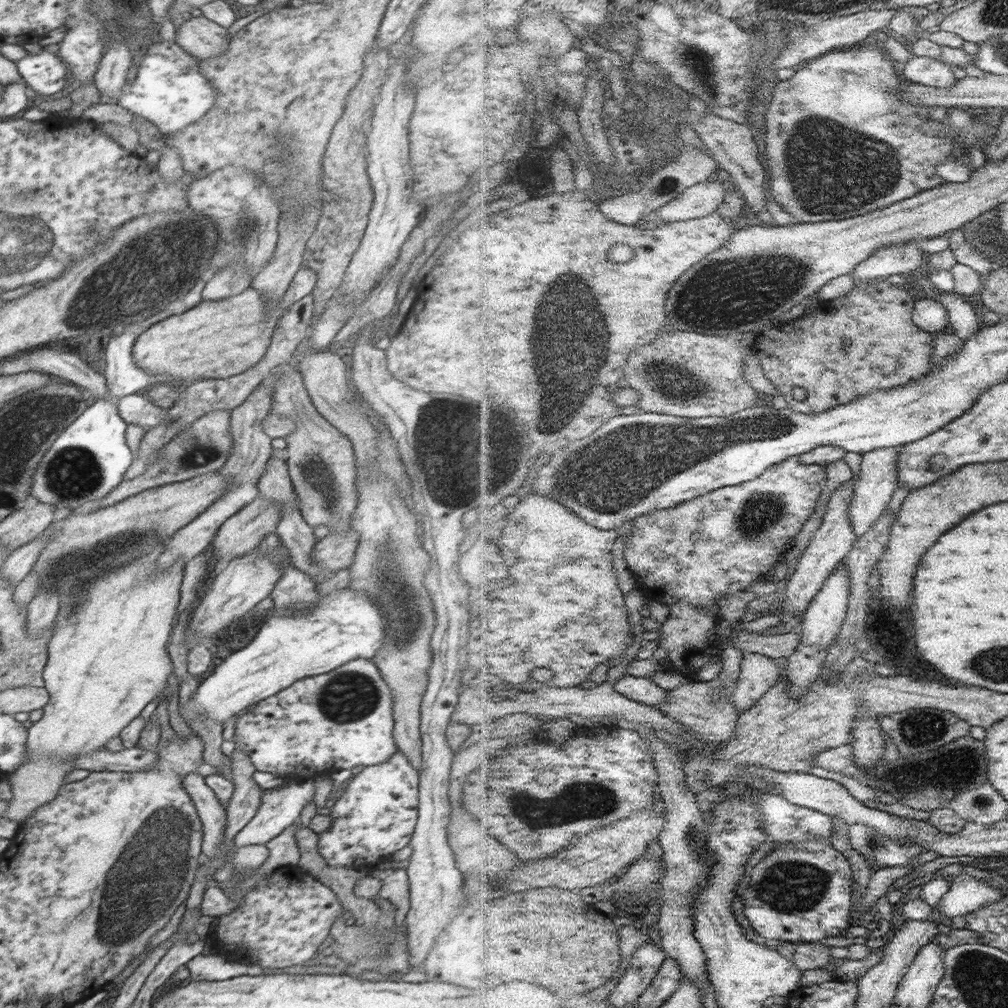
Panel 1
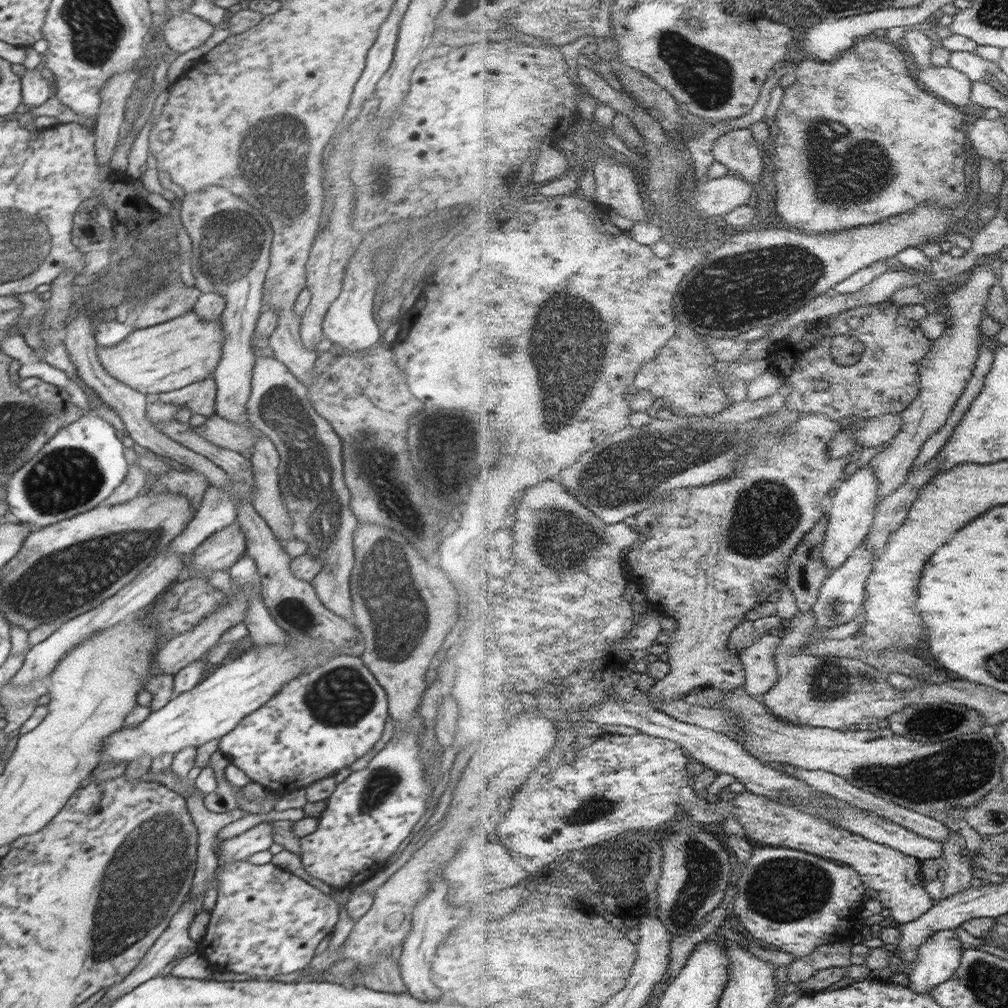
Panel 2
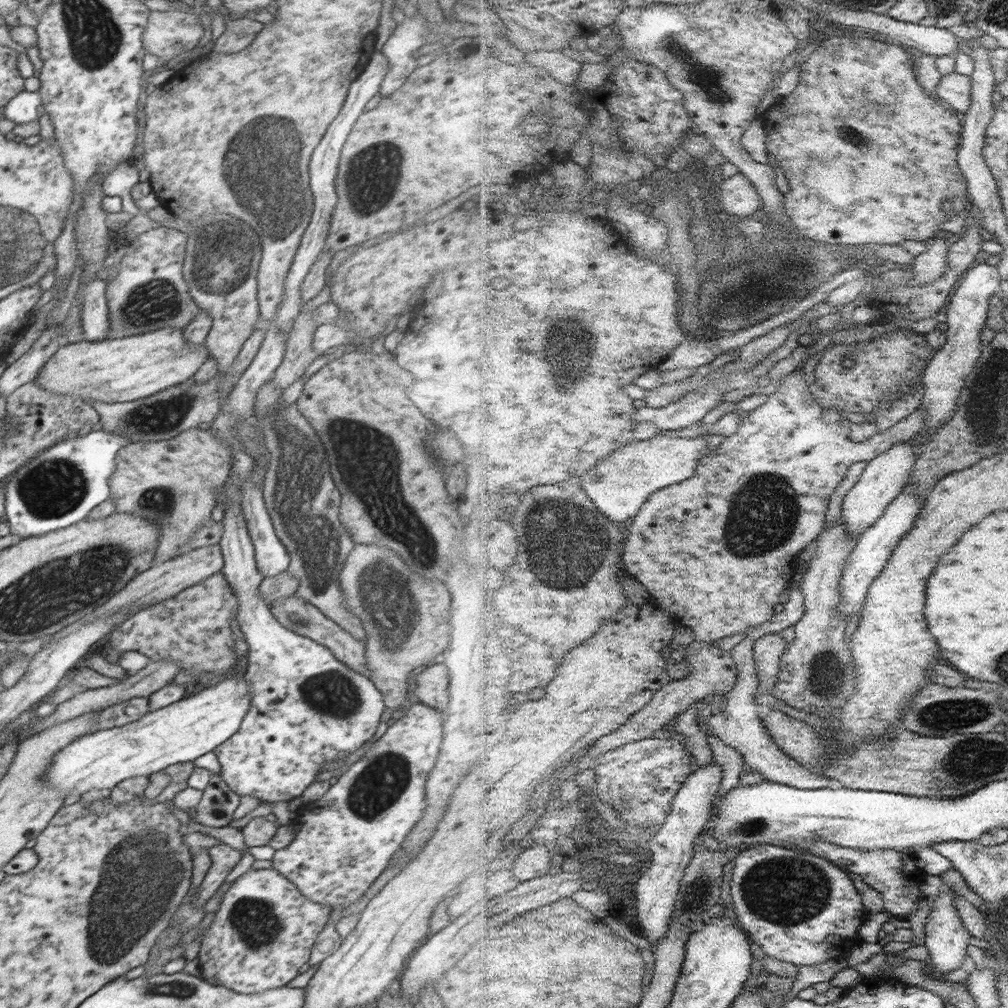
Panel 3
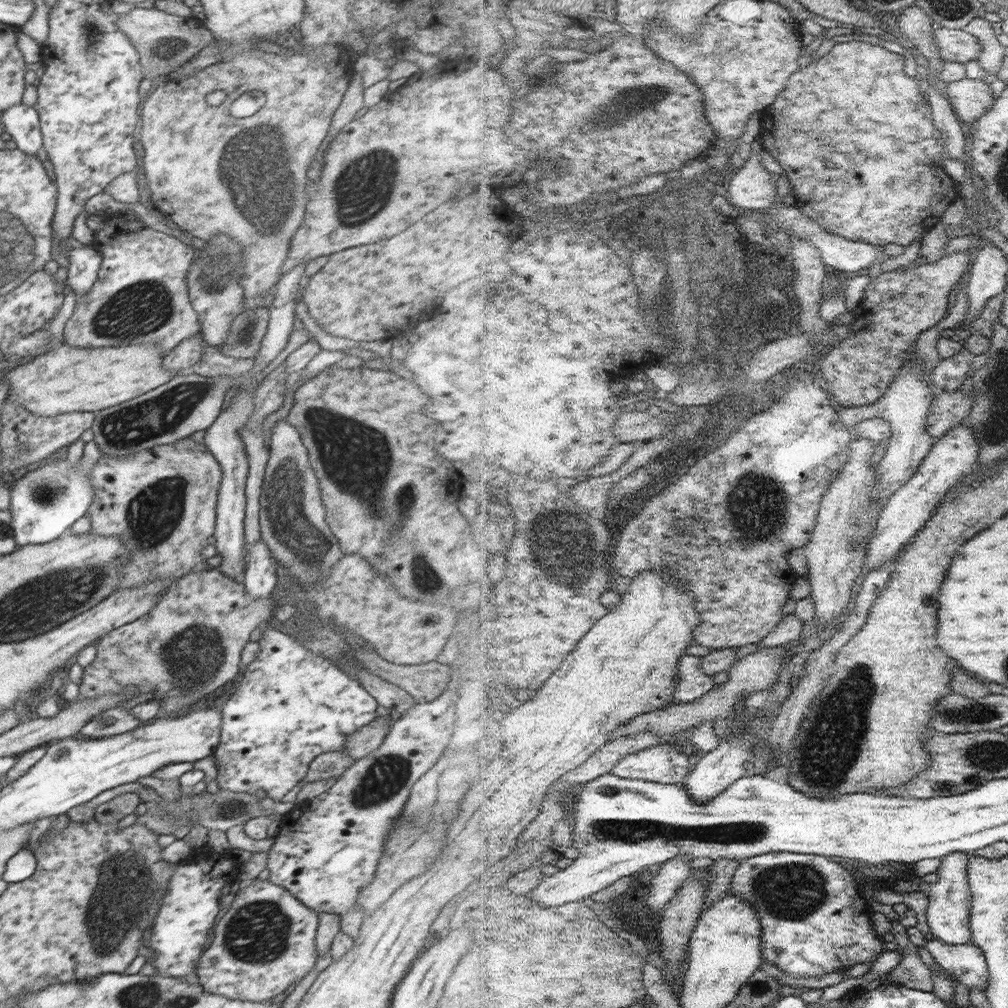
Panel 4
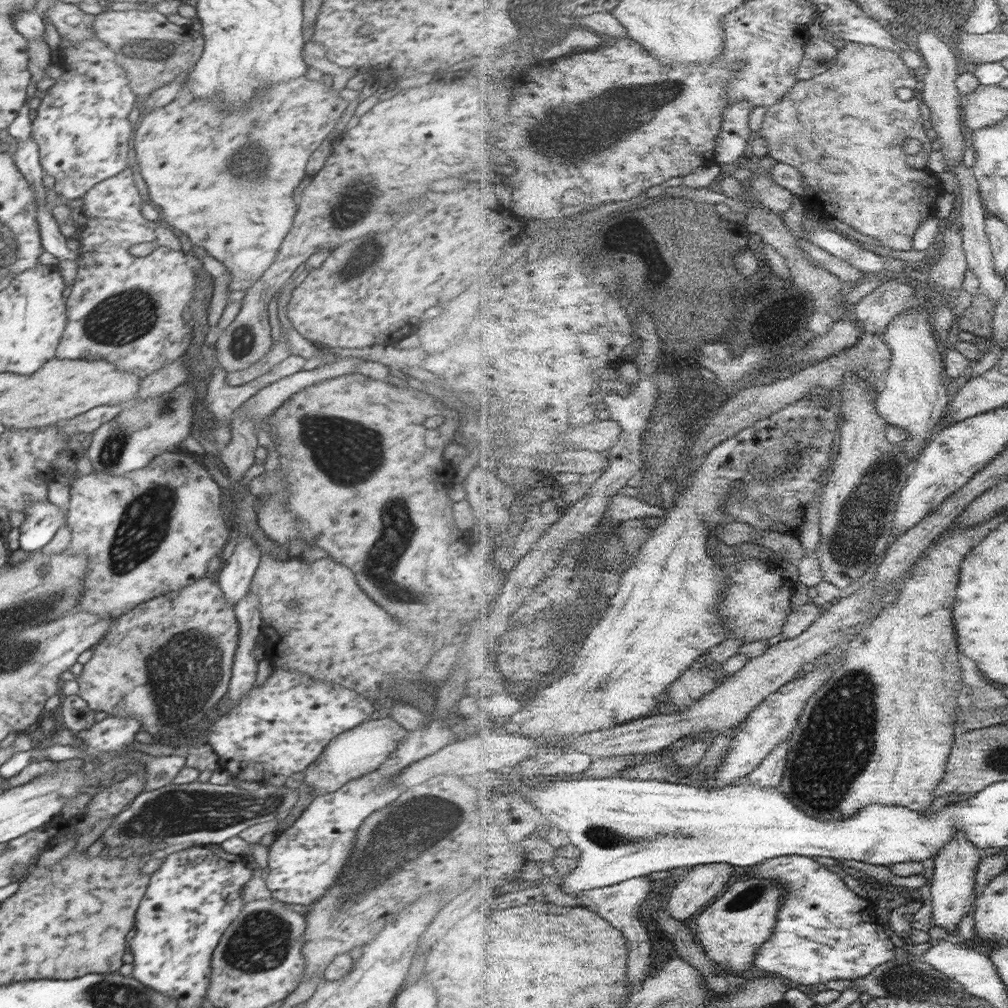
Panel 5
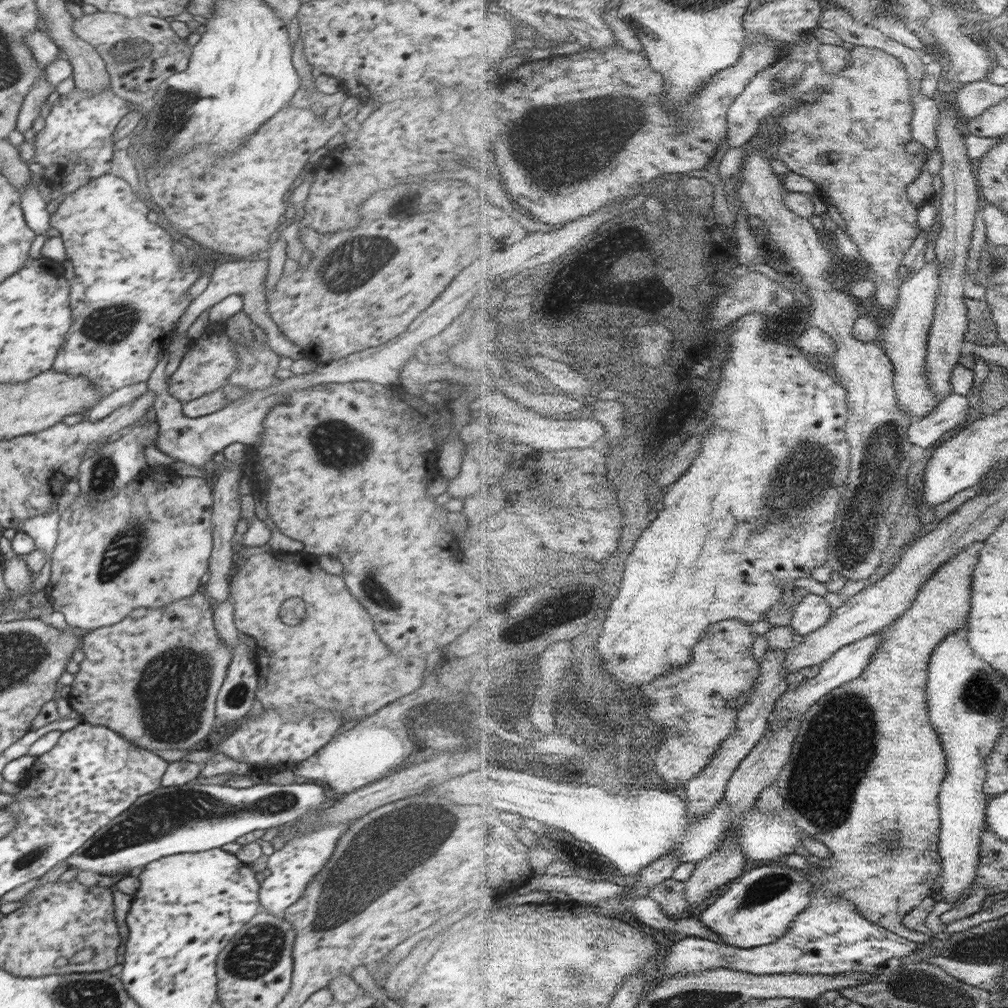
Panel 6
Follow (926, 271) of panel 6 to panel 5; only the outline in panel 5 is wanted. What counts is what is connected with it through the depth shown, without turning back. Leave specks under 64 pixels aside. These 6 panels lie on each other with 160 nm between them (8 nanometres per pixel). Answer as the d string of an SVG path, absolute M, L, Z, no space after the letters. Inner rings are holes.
M914 308L898 315L887 328L885 339L893 352L893 363L886 379L887 388L878 393L877 407L881 415L890 424L911 432L909 439L901 444L906 455L910 455L914 462L923 454L921 446L931 436L932 428L942 422L950 401L948 387L944 387L940 377L945 370L945 361L936 336L933 335L931 319L927 320L922 310Z

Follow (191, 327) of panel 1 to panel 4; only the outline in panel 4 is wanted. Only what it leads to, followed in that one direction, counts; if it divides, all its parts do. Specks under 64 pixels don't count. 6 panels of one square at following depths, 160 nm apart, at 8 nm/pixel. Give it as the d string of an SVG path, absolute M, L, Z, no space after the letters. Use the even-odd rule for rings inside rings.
M153 342L129 344L128 346L101 346L100 348L80 348L79 346L62 345L48 349L46 354L39 355L32 361L12 368L2 378L10 386L10 399L19 402L19 406L38 416L56 416L66 412L98 411L116 406L121 402L132 400L146 394L172 377L180 374L163 368L166 352L161 352Z

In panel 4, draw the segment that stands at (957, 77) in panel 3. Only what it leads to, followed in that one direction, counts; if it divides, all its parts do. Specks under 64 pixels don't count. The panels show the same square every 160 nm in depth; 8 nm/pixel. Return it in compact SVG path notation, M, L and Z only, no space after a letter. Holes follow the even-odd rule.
M964 78L944 85L948 103L964 125L975 122L994 104L989 84L982 79Z

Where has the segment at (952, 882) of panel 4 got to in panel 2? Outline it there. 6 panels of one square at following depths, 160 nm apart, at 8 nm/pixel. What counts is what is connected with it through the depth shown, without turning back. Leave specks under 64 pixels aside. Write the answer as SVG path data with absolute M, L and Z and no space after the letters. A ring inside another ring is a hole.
M953 930L933 932L919 948L909 987L918 994L930 994L932 988L953 979L962 956L962 944Z

